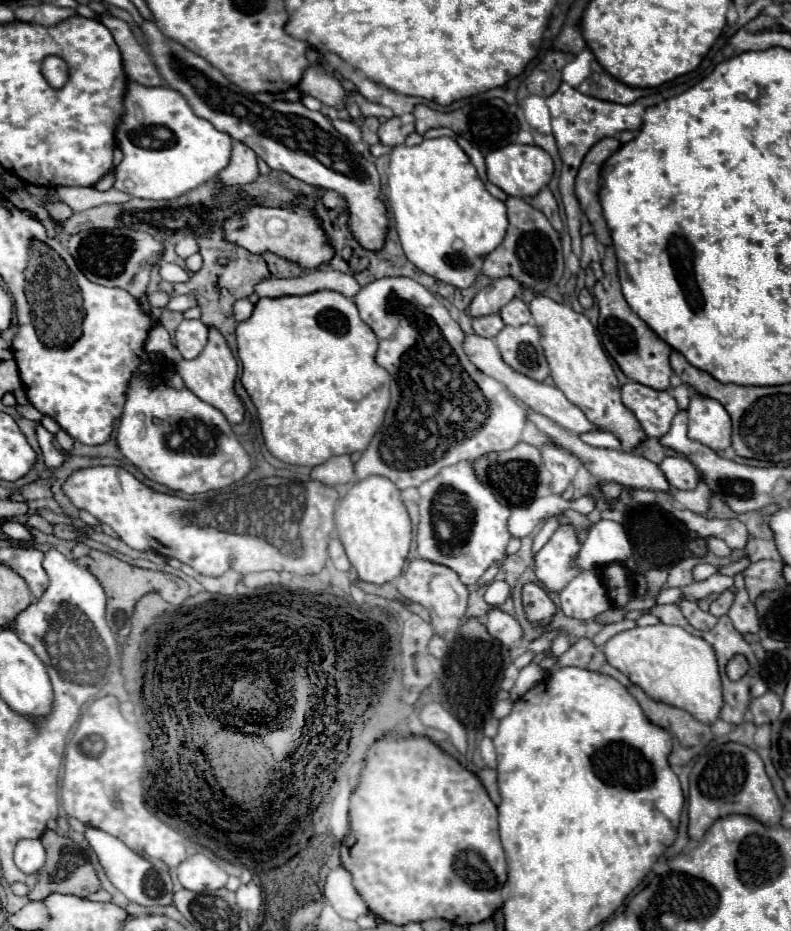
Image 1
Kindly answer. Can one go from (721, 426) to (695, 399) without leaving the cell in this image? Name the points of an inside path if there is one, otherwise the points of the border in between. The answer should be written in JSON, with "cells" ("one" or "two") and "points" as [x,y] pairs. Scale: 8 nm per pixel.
{"cells":"one","points":[[719,420],[696,418]]}

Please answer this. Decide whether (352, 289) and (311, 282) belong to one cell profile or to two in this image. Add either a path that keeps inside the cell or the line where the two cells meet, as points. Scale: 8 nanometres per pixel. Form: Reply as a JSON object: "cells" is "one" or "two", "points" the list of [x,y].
{"cells":"one","points":[[332,280]]}

